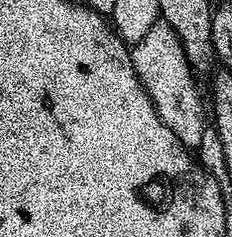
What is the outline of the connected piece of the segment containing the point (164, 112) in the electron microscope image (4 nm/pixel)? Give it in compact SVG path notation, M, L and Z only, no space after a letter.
M159 19L150 27L150 31L142 39L131 46L134 71L150 99L154 103L154 111L158 111L158 119L178 135L178 139L189 151L199 150L202 135L206 128L206 101L200 98L200 89L196 86L197 74L193 73L186 53L182 51L182 43L178 43L178 35L174 35L174 27L170 27L163 19Z

